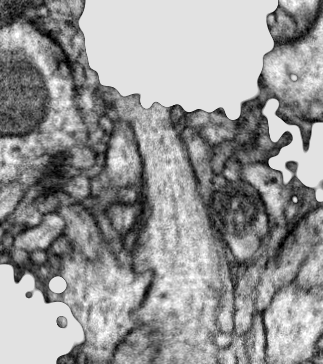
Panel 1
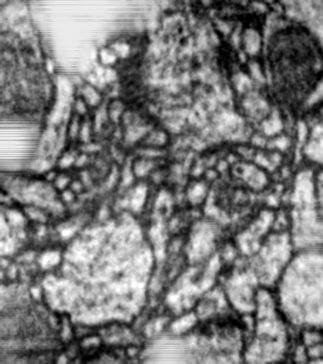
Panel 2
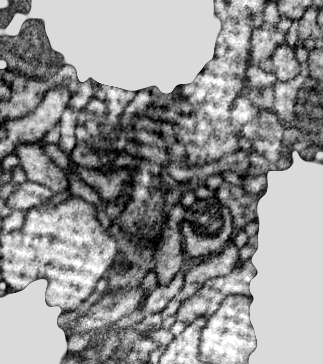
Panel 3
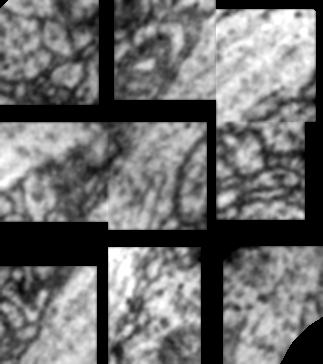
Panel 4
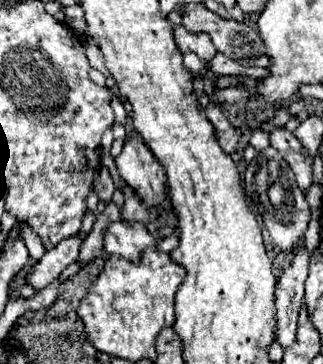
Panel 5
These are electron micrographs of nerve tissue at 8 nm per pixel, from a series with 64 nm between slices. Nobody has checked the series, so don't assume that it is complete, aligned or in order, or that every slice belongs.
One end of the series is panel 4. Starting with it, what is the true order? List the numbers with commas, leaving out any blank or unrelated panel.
4, 5, 1, 3, 2

